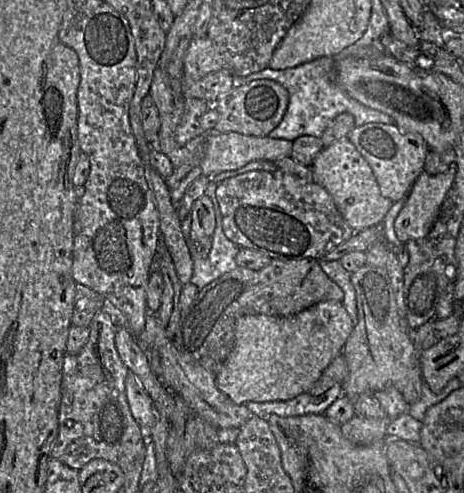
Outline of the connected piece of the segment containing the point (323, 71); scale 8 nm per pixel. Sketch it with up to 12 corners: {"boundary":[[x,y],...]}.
{"boundary":[[334,57],[267,67],[237,83],[269,79],[289,94],[269,137],[320,138],[342,113],[355,126],[392,118],[348,96]]}

